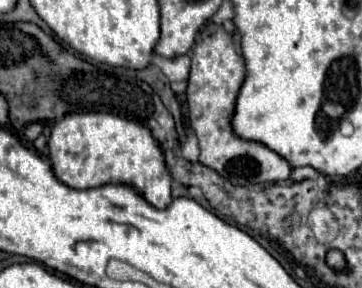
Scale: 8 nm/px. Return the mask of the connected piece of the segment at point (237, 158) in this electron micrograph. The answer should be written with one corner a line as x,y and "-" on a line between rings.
209,23
195,47
191,57
191,73
187,81
187,123
193,129
199,141
199,161
205,167
215,169
223,179
229,179
233,185
259,185
259,183
277,183
285,181
291,173
291,165
279,157
275,151
267,149
255,141
243,141
231,131
231,115
235,107
235,97
245,79
243,57
235,51
233,39
221,25

